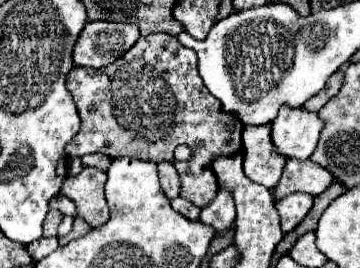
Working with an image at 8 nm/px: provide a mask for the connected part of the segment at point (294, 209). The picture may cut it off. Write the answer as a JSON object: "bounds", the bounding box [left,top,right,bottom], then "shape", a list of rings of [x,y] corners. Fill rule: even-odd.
{"bounds":[275,194,313,234],"shape":[[[293,194],[287,196],[285,200],[281,200],[281,204],[275,204],[279,216],[281,216],[281,228],[285,234],[289,234],[311,210],[313,206],[313,198],[305,196],[305,194]]]}

